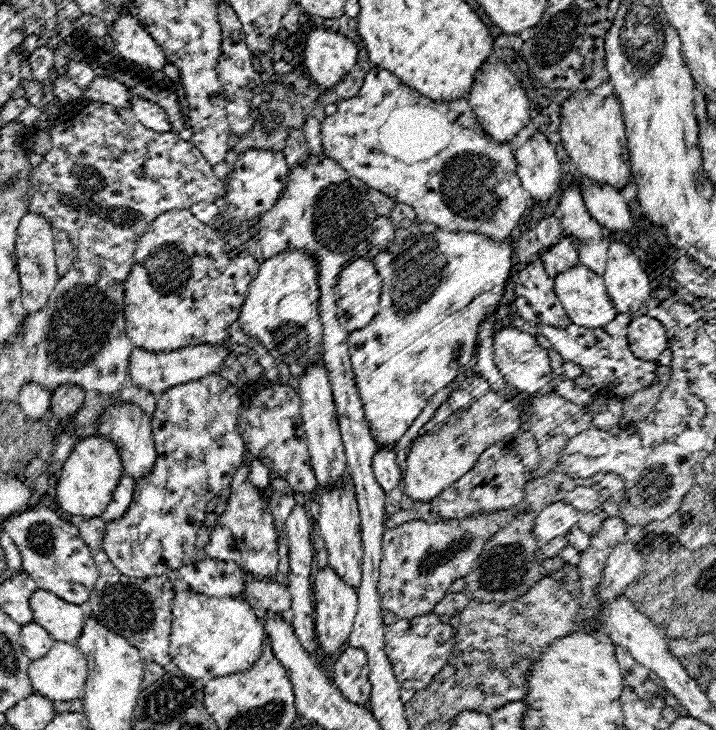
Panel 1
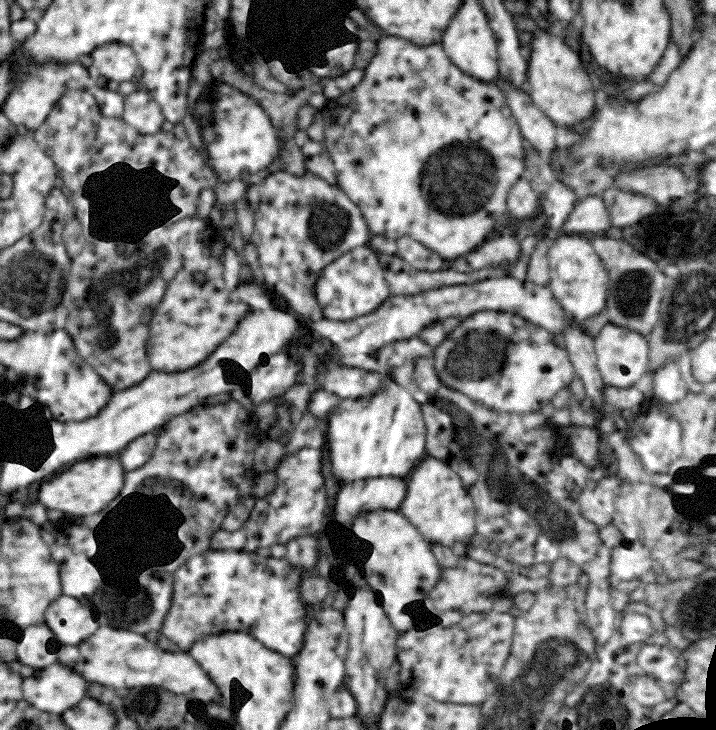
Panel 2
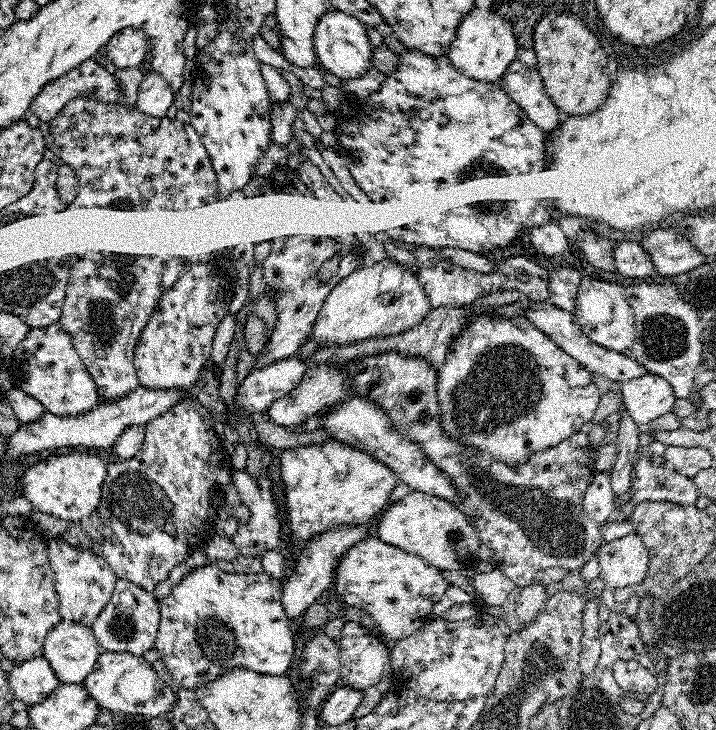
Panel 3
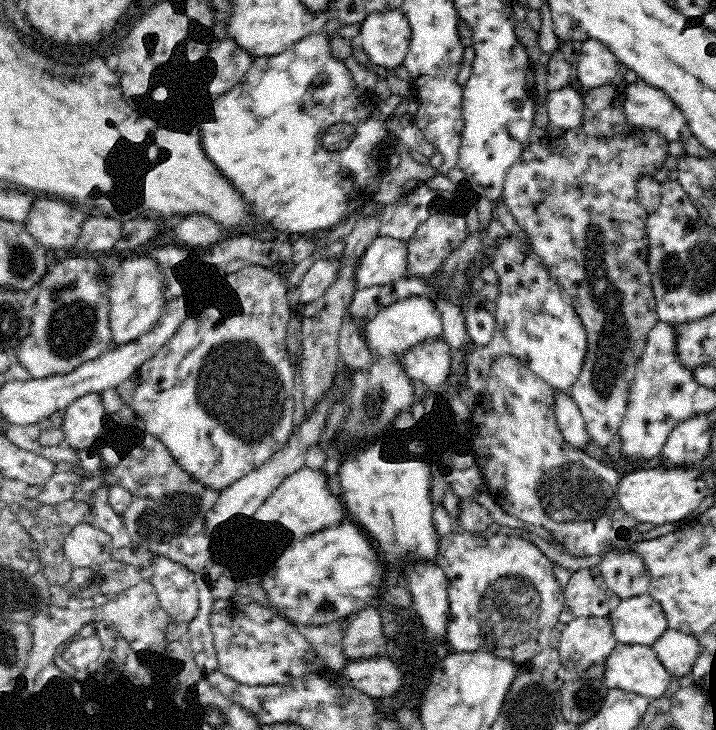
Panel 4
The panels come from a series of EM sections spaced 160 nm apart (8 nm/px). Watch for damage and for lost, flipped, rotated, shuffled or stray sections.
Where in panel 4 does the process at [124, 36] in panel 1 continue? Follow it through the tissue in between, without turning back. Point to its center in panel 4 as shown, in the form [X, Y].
[596, 64]

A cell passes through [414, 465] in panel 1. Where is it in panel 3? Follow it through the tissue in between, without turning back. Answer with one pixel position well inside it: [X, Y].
[423, 526]

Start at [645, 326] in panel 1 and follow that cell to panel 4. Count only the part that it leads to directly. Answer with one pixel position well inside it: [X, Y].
[84, 417]

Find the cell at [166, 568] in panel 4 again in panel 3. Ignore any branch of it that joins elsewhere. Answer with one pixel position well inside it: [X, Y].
[532, 603]

